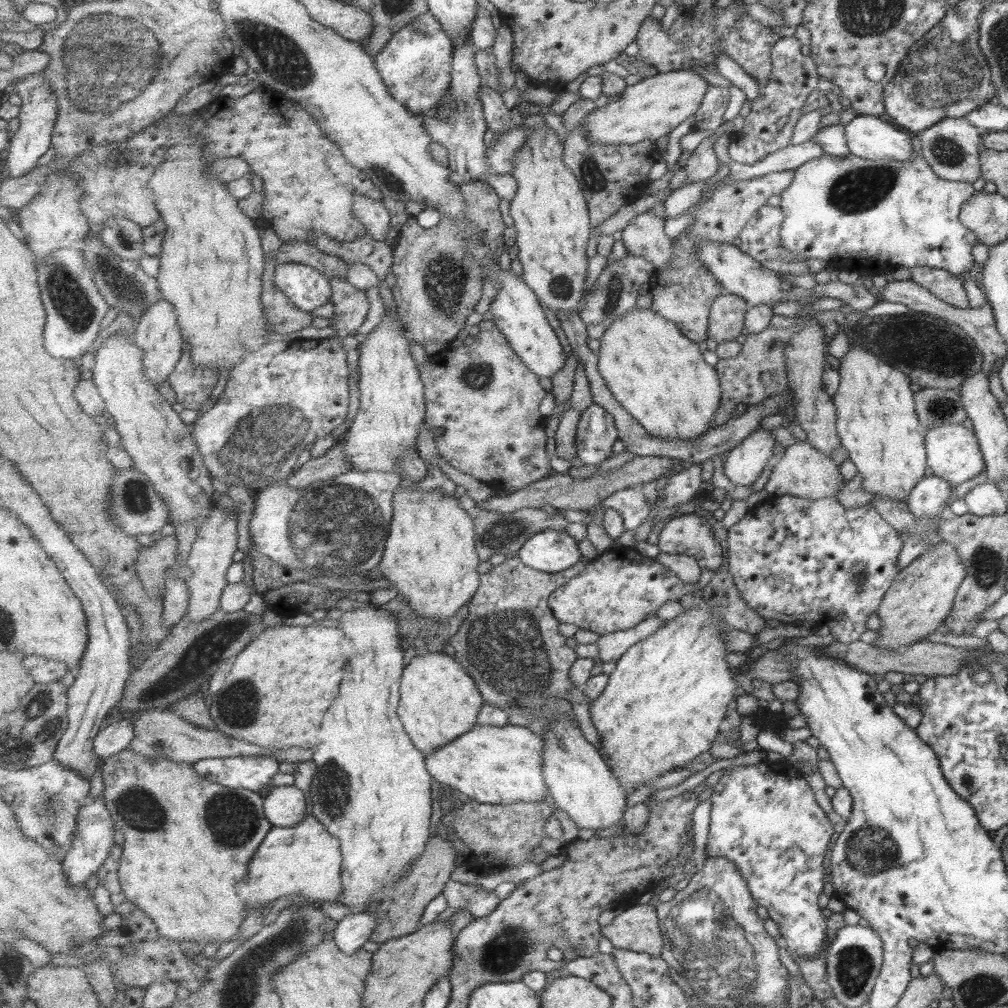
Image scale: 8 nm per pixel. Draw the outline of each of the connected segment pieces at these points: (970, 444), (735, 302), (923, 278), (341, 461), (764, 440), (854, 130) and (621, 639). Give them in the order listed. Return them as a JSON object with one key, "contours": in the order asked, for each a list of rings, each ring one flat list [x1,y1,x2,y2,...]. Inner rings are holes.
{"contours":[[[941,422,935,424,924,431,924,438,927,466,932,469,933,476,957,486,962,482,974,479,985,470,984,459,974,431,964,427,962,423]],[[725,292,715,298,711,306,708,338,716,343,736,340,744,328,746,300,740,295]],[[916,266,908,269,911,279,929,290,934,296,956,308,968,308,968,297,962,286,962,278,949,274,946,270]],[[346,439,340,440,328,454,320,458,304,458,296,472,288,479,288,484,297,489,306,488,315,482,330,480,354,471,352,467,347,455]],[[759,427,740,444,729,450,724,462,724,476,737,486,750,486,756,481,768,461,774,459,776,435,773,430]],[[858,115,845,125,848,150,854,156,907,161,915,155,912,134,872,115]],[[652,616,634,628,603,635,597,641,600,660,617,663,630,648,636,646,642,640,654,636,658,632,658,629,662,628,666,623,667,621]]]}

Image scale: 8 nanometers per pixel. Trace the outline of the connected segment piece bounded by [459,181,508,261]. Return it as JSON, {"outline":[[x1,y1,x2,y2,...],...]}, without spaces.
{"outline":[[486,181,462,183,459,188,468,201,468,219,484,231,485,243,492,250,492,257,500,261,500,254,504,252,502,238,508,230,500,210,501,196]]}

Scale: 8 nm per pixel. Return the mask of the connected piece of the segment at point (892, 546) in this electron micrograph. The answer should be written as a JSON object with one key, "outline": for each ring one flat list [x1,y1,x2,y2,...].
{"outline":[[791,494,772,495,750,508,727,530,727,561,741,597,760,616,786,624,810,620,827,625,836,620,846,624,844,636,846,643,851,643,858,641,867,630,868,615,878,612,883,596,900,572,897,560,903,542,902,535,880,516,872,504,848,508,830,496,810,500]]}

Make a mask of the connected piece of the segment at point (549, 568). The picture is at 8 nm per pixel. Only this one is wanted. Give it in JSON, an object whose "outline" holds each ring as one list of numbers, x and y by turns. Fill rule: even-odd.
{"outline":[[564,530,536,533,518,554,528,566,543,572,565,572,583,560,580,542]]}

